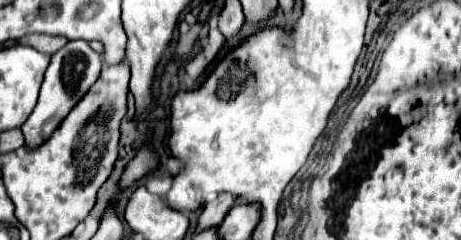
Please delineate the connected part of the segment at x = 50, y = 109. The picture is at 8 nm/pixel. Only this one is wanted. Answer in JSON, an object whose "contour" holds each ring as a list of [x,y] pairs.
{"contour":[[[67,41],[65,47],[61,47],[55,55],[51,55],[51,63],[45,73],[45,81],[41,85],[39,103],[29,115],[29,119],[21,125],[21,131],[25,135],[25,145],[37,147],[45,139],[51,137],[51,133],[59,127],[59,123],[65,119],[65,115],[75,107],[75,103],[81,99],[81,95],[87,93],[87,89],[97,81],[101,73],[101,53],[93,51],[87,41]]]}

